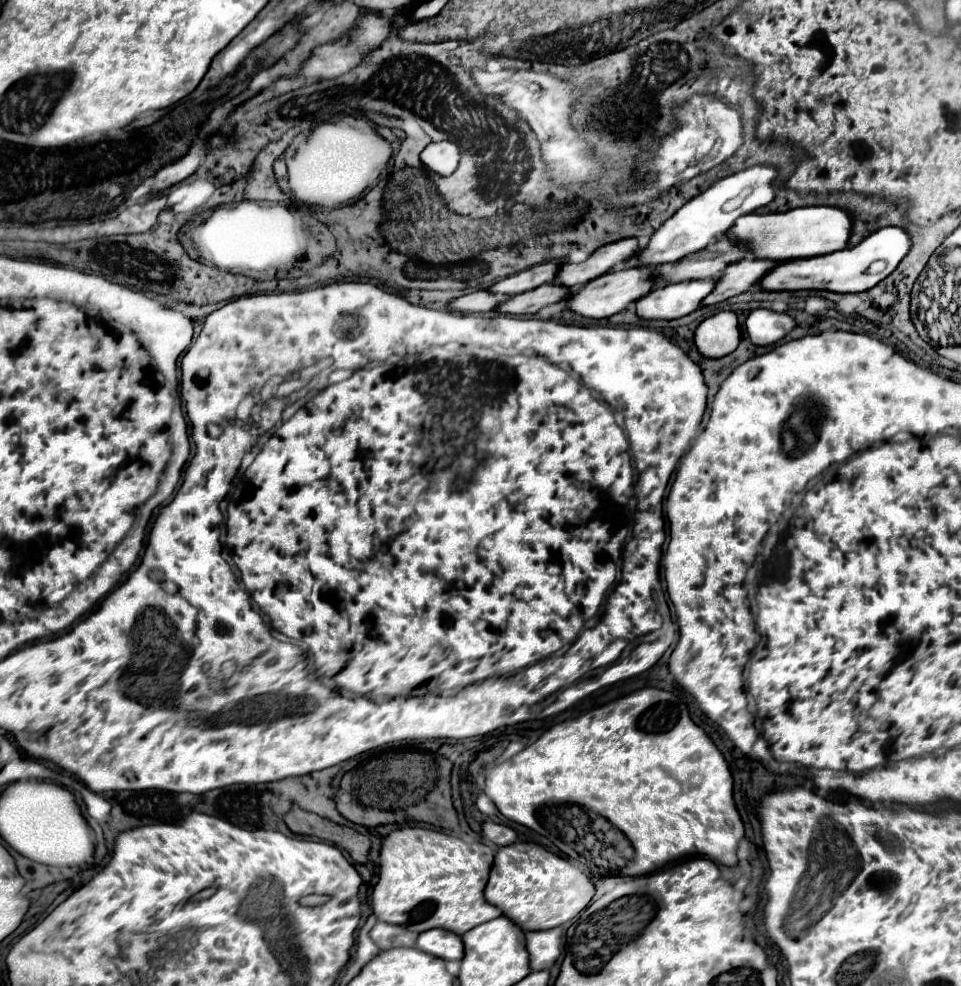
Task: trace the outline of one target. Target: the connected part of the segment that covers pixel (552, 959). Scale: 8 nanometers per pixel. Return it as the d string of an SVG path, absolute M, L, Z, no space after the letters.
M563 928L527 932L527 950L531 954L533 970L549 970L561 956Z

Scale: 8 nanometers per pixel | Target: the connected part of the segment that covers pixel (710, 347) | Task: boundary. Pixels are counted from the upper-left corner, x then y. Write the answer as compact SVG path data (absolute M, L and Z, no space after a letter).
M719 312L705 318L695 330L695 346L705 358L723 358L731 354L741 340L739 322L733 312Z

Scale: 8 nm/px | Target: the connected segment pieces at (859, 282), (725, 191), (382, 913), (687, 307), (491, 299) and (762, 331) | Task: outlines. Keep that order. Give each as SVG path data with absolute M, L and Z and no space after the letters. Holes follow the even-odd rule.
M887 226L871 236L867 236L855 248L845 248L841 252L817 256L817 258L801 258L801 260L787 260L781 262L771 274L761 280L761 288L765 290L829 290L829 292L865 292L885 280L899 262L911 250L911 236L899 226ZM875 262L885 262L885 268L877 274L869 274L869 268Z
M751 166L717 180L705 192L683 204L649 240L649 244L631 260L631 266L657 266L665 262L677 262L697 250L703 250L711 242L721 240L735 224L739 216L753 214L757 208L767 206L775 198L777 168L775 166Z
M397 828L383 838L381 874L373 888L373 912L381 922L399 924L417 934L443 928L465 934L503 912L483 898L495 852L481 842L463 842L431 828Z
M689 280L671 282L649 292L645 298L637 300L635 310L645 320L673 320L695 312L703 298L715 290L717 280Z
M477 290L453 300L451 308L459 312L491 312L497 310L497 306L501 306L503 300L509 300L509 296L493 294L489 290Z
M765 308L753 310L745 320L747 338L757 346L771 346L779 342L791 328L795 328L795 322L789 314L777 314Z

